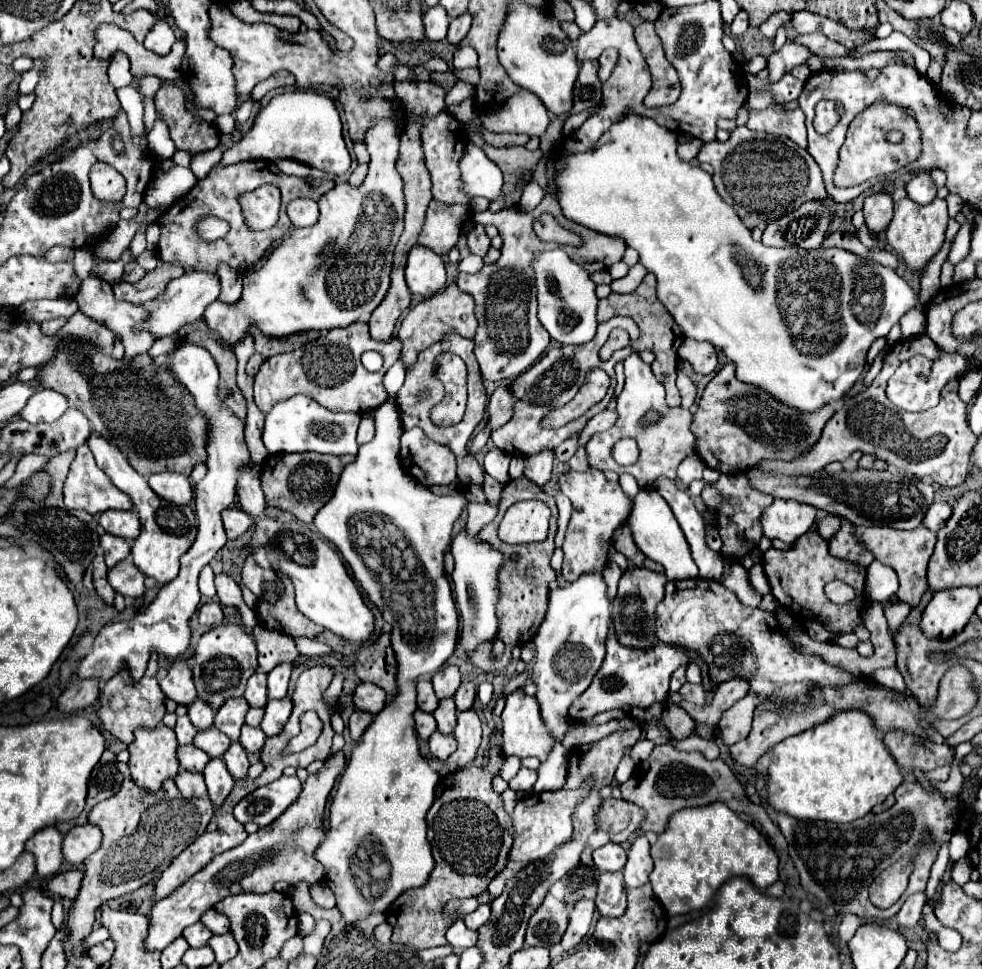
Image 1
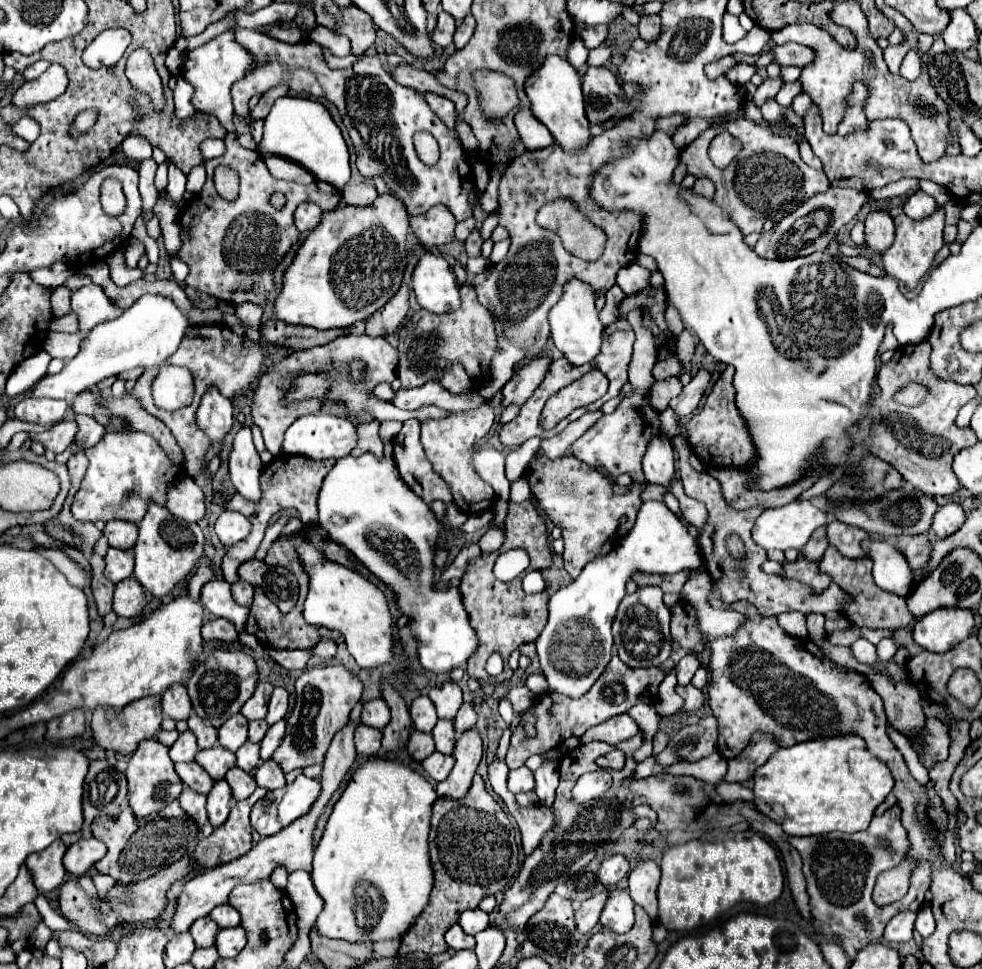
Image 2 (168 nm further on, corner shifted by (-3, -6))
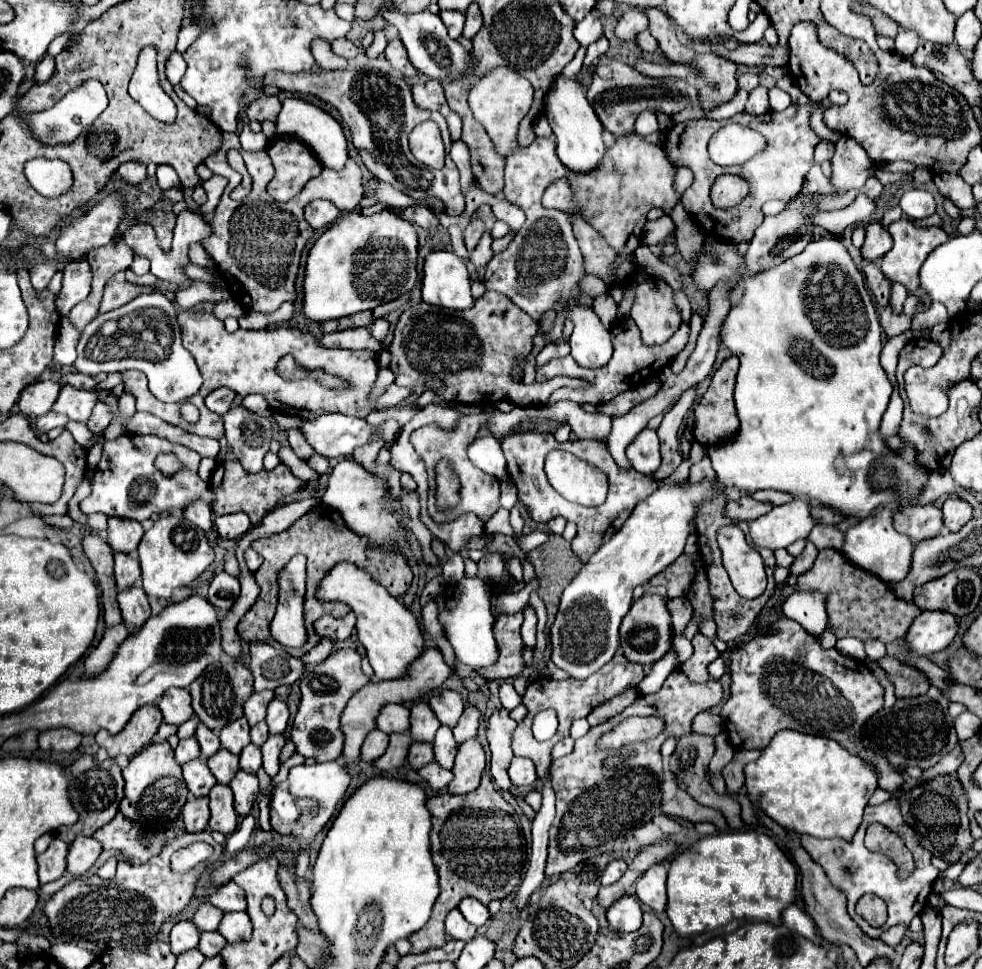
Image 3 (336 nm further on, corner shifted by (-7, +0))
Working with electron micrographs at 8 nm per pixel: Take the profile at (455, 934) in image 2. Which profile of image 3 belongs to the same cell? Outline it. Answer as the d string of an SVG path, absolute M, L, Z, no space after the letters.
M454 908L454 910L446 916L446 932L448 932L452 938L456 938L456 940L468 942L468 940L474 938L476 926L470 924L470 922L460 914L458 908Z

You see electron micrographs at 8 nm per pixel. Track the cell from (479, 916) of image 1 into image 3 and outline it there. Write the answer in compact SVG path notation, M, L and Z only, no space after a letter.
M464 898L458 904L458 910L464 914L464 918L468 918L474 926L482 926L486 924L486 920L490 918L490 912L484 904L480 904L476 898Z

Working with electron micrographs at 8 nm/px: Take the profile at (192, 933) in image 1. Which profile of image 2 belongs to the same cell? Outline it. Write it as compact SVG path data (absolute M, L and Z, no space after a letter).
M204 916L204 918L198 918L192 924L190 934L192 934L192 938L194 938L198 948L210 948L210 946L214 946L214 940L216 940L216 934L218 934L218 926L208 916Z

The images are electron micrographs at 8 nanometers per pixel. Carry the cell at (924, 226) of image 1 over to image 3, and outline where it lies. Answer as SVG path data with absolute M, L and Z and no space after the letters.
M902 218L902 220L890 224L890 226L888 226L888 232L890 232L892 240L894 240L894 246L892 246L892 250L882 258L880 270L882 270L882 274L884 274L892 284L900 282L900 284L906 286L908 292L916 292L918 286L920 286L918 272L920 272L924 260L928 258L928 254L930 254L934 248L938 248L940 244L944 244L944 242L948 240L948 234L946 234L942 228L936 228L936 226L932 226L932 228L916 228L916 226L914 226L910 220L906 220L906 218Z

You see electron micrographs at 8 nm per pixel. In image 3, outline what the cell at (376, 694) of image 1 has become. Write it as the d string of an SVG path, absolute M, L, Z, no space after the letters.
M388 704L388 708L384 708L384 712L380 712L380 716L376 718L378 730L386 732L386 734L402 734L408 732L410 728L410 710L402 704Z

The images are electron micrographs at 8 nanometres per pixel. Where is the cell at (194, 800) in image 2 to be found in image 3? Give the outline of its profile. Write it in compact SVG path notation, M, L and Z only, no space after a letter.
M190 798L182 808L182 820L186 832L202 832L208 826L210 810L208 798Z

